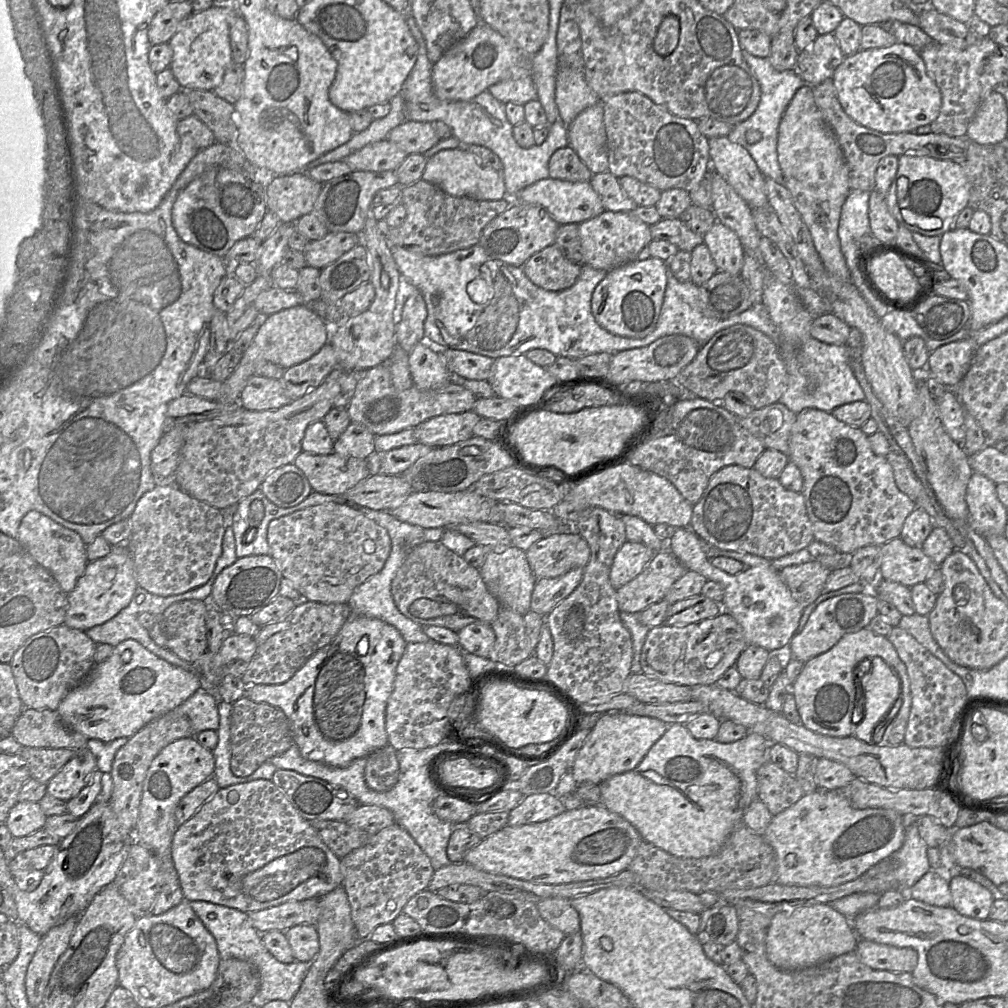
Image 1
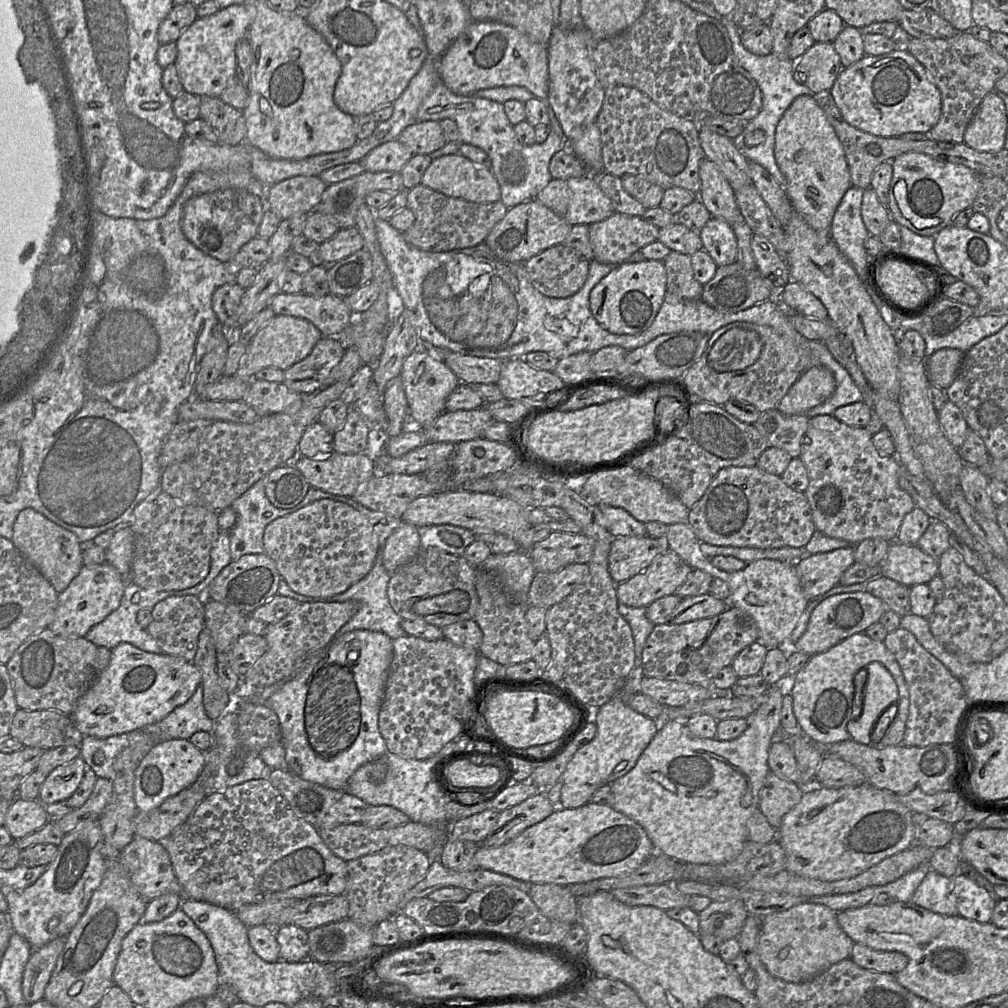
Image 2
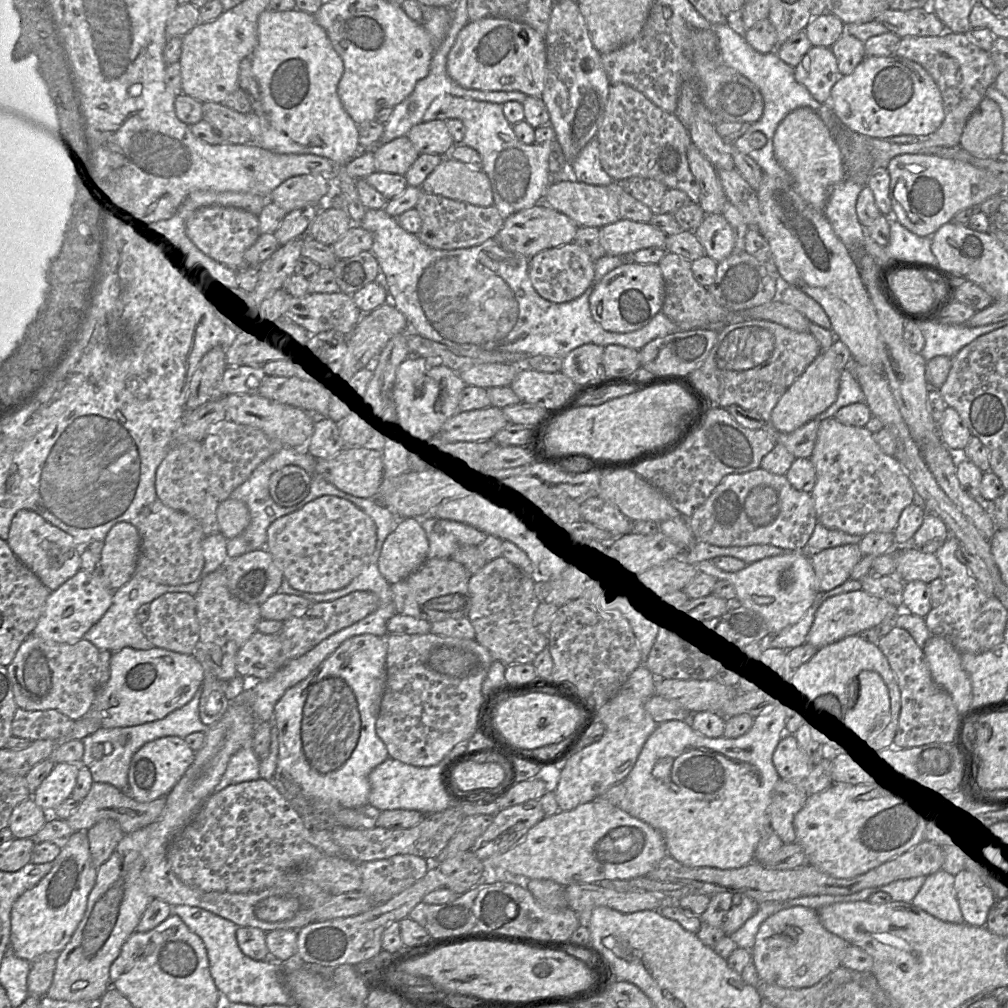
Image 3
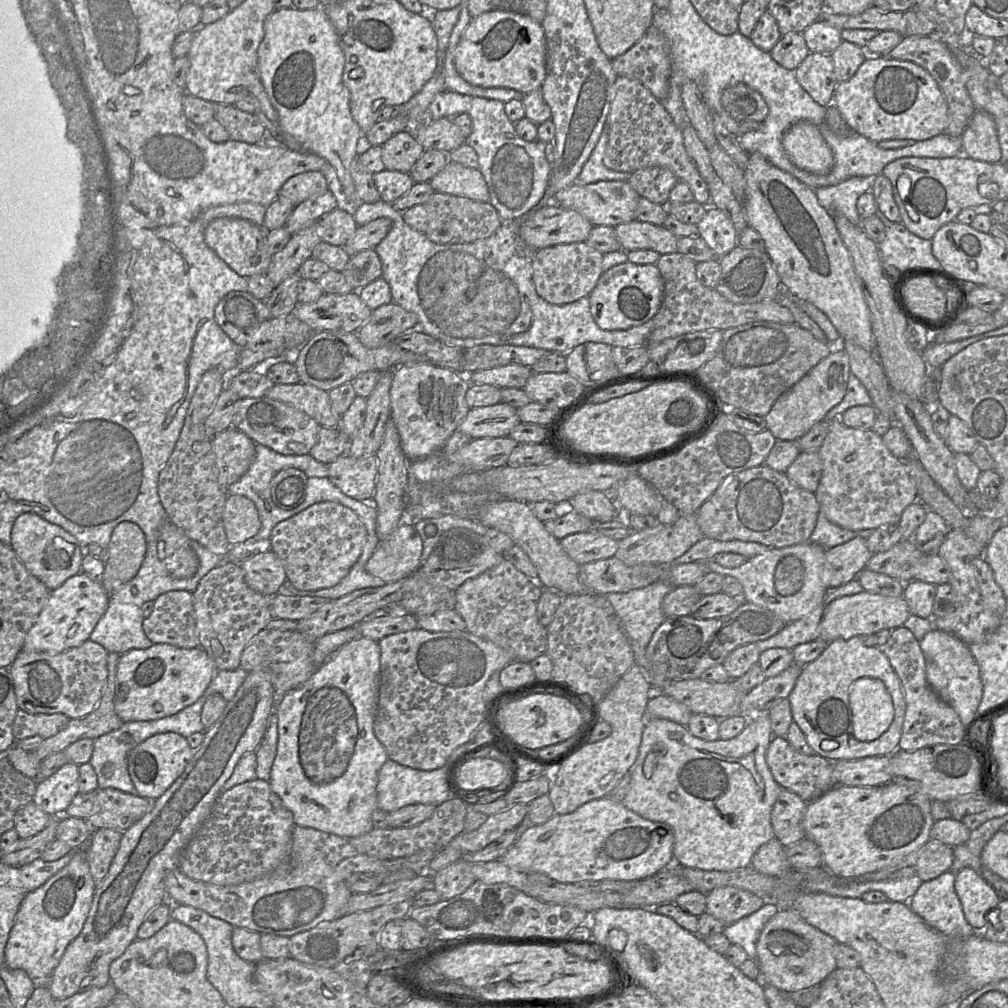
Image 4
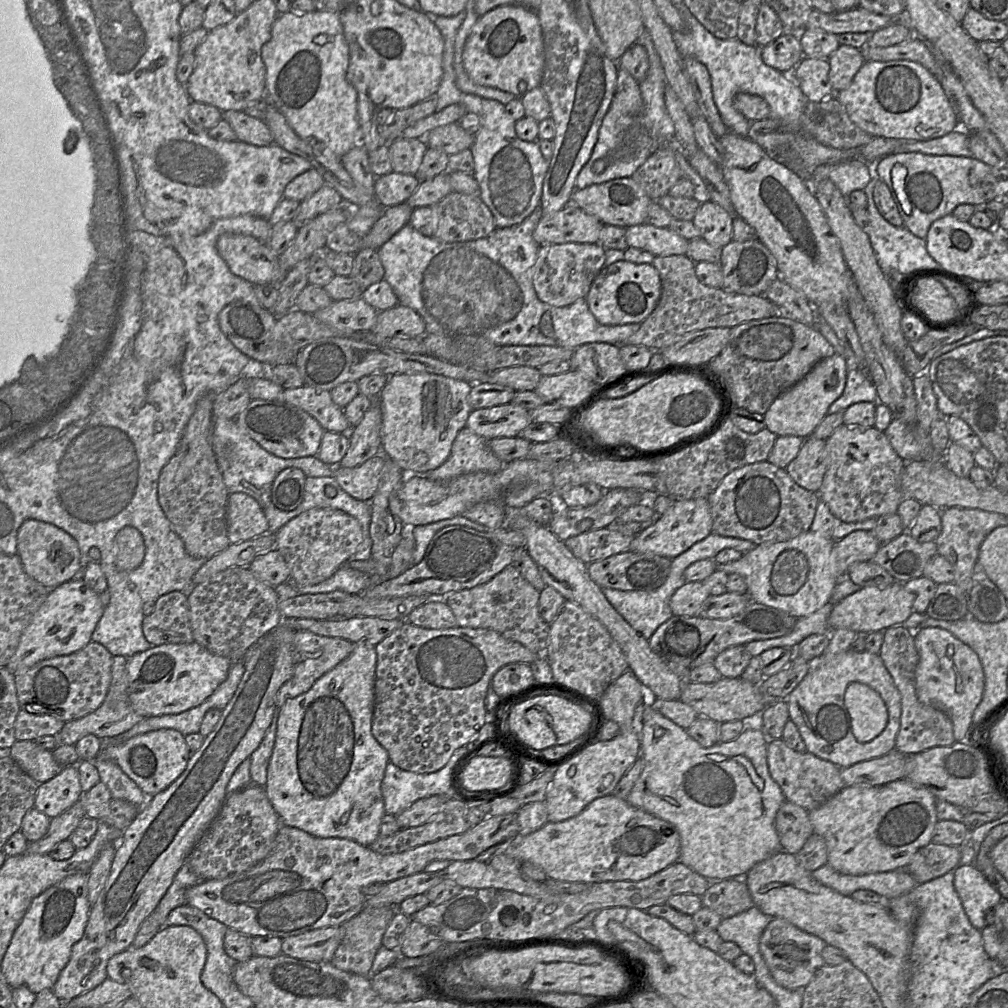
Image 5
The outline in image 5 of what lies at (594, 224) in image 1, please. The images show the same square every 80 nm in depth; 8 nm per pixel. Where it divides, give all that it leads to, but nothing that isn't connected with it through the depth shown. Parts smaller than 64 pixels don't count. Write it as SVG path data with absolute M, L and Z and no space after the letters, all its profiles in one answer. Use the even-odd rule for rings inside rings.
M643 223L626 228L626 242L654 256L671 256L686 255L689 241L669 228Z

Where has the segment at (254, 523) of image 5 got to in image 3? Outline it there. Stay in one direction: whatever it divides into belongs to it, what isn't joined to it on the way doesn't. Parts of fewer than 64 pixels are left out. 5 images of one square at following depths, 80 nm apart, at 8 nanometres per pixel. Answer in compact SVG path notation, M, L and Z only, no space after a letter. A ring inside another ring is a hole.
M229 497L219 504L217 519L220 532L230 540L245 531L250 524L251 516L244 502Z

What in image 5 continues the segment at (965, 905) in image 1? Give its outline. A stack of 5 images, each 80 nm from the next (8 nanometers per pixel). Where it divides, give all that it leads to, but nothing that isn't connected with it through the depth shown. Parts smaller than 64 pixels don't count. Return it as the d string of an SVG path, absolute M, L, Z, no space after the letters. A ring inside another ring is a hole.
M959 865L953 871L954 888L964 911L970 923L981 931L1002 897L975 865Z

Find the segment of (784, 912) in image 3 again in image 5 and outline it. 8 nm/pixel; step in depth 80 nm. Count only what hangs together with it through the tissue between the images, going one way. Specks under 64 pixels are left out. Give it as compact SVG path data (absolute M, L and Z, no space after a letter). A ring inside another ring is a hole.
M774 918L760 937L760 952L774 981L787 989L802 990L815 972L826 965L822 950L827 943L819 937L804 932L786 919Z

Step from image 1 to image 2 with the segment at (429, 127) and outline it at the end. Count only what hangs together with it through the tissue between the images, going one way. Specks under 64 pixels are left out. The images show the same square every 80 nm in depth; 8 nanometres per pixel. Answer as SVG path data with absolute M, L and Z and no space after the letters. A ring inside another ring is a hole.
M417 121L406 127L397 140L414 155L429 155L448 142L439 121Z

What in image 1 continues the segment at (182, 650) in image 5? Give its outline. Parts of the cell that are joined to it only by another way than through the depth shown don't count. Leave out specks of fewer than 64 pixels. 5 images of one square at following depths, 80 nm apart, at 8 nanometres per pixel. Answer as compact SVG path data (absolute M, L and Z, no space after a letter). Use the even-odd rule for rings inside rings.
M127 639L115 646L105 661L95 664L87 678L66 695L56 711L68 728L88 740L109 742L122 737L130 738L149 722L181 705L199 688L200 678L196 670L187 671L174 666L149 652L137 641Z

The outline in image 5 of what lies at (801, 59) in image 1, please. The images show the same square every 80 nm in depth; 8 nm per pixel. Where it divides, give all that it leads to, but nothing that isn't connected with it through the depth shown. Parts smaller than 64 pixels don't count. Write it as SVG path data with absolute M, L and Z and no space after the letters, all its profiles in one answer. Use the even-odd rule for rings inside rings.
M803 57L792 72L792 78L810 102L820 102L834 96L829 69L828 59Z

